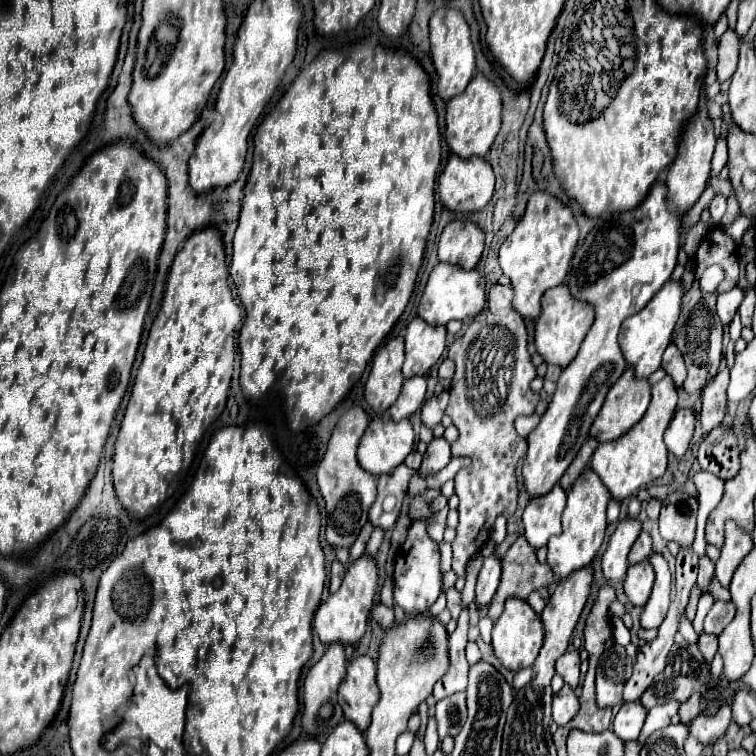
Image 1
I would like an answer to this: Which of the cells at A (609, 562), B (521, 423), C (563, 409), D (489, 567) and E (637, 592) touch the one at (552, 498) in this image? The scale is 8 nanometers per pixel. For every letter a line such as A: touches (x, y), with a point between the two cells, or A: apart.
A: apart
B: apart
C: touches (546, 492)
D: apart
E: apart

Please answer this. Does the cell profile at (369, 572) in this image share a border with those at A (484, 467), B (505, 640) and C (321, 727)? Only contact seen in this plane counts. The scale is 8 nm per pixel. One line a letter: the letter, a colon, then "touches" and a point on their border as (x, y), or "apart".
A: apart
B: apart
C: touches (335, 642)

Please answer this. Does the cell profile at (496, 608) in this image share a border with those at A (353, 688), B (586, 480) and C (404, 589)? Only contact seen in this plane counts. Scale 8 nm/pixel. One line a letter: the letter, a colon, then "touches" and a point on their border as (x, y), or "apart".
A: apart
B: touches (551, 569)
C: apart

